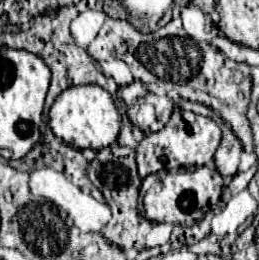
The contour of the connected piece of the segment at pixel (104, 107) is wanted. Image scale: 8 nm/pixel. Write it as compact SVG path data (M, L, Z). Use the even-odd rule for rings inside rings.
M71 86L63 90L51 106L49 126L57 138L61 138L65 144L71 144L73 148L99 150L115 144L121 128L121 116L113 104L111 94L105 92L101 86Z

